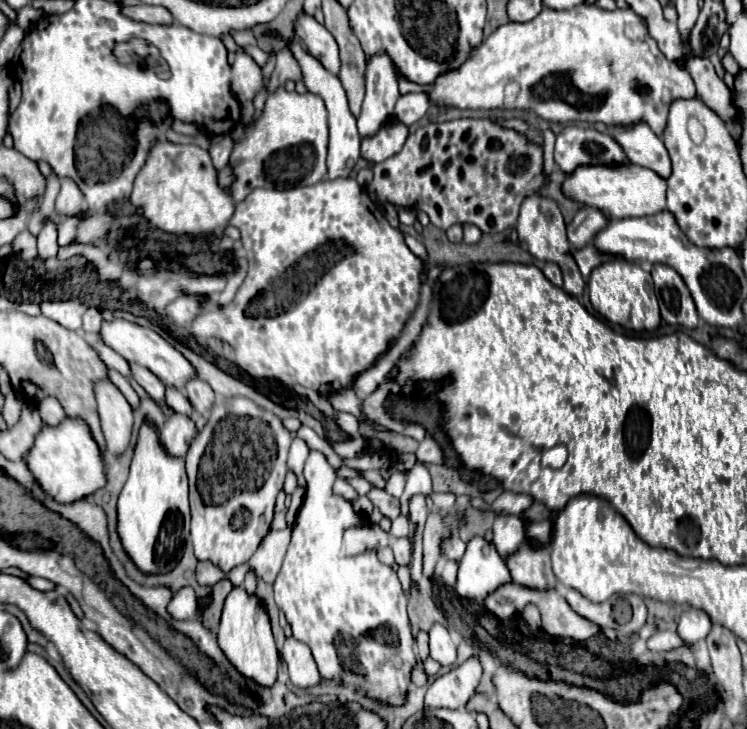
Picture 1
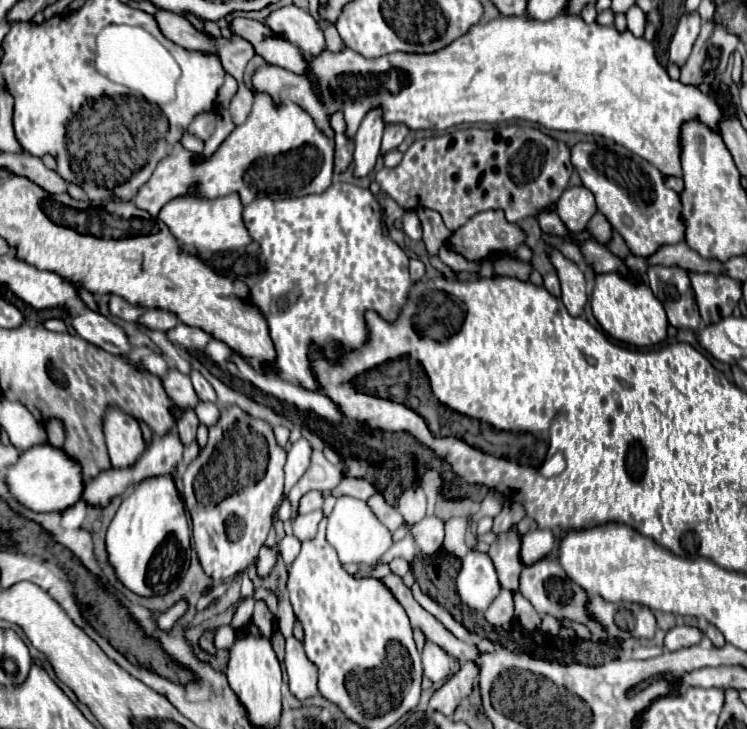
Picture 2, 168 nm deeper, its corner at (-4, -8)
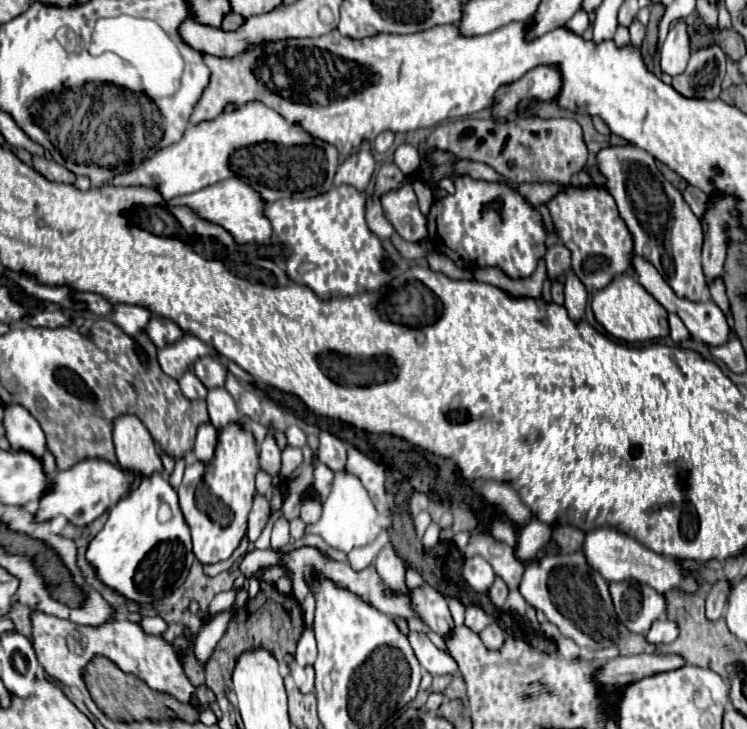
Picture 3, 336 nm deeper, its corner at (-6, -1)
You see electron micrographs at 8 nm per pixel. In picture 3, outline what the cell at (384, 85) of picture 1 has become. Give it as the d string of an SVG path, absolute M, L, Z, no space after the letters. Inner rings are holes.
M364 141L360 151L354 153L350 159L346 159L338 167L336 177L334 177L334 185L352 185L358 191L364 191L370 183L374 167L376 167L376 163L372 159L370 145L368 145L368 141Z

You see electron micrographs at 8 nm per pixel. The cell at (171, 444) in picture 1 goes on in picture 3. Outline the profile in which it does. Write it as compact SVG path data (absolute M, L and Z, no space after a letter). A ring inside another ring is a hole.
M86 459L78 465L72 465L66 471L58 471L50 479L50 493L38 501L38 509L34 511L34 521L50 521L54 517L66 517L72 525L84 527L100 517L106 509L118 503L122 495L128 493L134 475L126 475L120 467L102 461L102 459Z

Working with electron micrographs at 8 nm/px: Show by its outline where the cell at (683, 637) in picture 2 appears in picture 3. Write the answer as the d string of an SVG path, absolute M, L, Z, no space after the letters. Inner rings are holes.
M666 617L654 621L654 625L650 627L650 631L646 633L646 641L654 643L654 645L672 643L676 637L678 637L678 625L674 621L668 621Z

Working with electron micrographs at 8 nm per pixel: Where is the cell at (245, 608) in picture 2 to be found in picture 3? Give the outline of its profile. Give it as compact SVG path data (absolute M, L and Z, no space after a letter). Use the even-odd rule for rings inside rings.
M230 609L218 613L218 615L216 615L210 623L206 623L204 629L196 635L196 639L194 639L194 655L196 655L196 661L198 661L202 667L206 665L206 661L210 659L210 655L212 655L216 643L220 641L222 633L226 631L226 625L228 625L230 617L232 617L232 611L230 611Z

